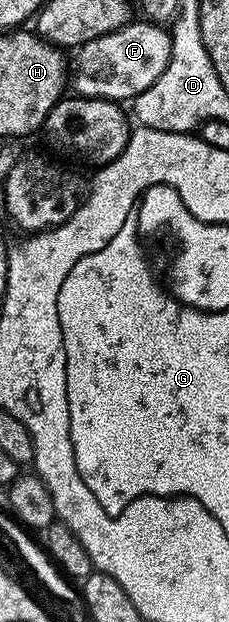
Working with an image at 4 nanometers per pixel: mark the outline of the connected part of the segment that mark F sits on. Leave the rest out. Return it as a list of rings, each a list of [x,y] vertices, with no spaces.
[[[133,21],[125,28],[78,46],[71,69],[71,87],[78,96],[127,103],[161,77],[172,57],[171,34],[154,22],[140,22]]]

